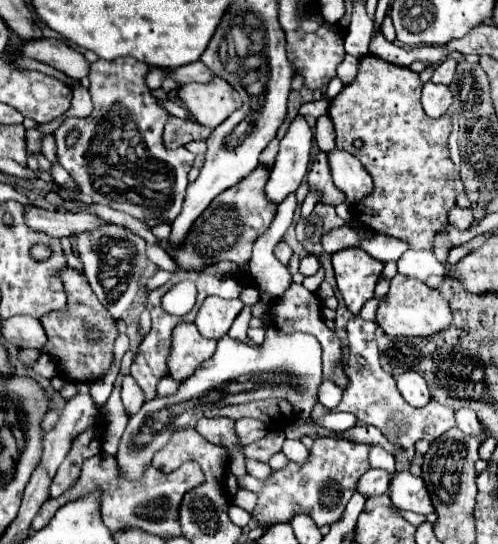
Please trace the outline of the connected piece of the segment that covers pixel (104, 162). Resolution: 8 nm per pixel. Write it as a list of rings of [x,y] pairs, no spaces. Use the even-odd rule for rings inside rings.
[[[98,58],[90,64],[88,90],[94,102],[92,114],[86,118],[66,118],[54,132],[56,158],[78,188],[76,192],[60,188],[60,196],[74,200],[84,194],[96,204],[112,206],[138,220],[154,218],[172,222],[182,210],[194,154],[186,148],[170,150],[164,146],[162,130],[168,112],[156,104],[156,98],[152,98],[148,86],[144,86],[146,72],[148,64],[136,58]],[[72,128],[78,128],[82,136],[74,148],[66,148],[64,138]]]

